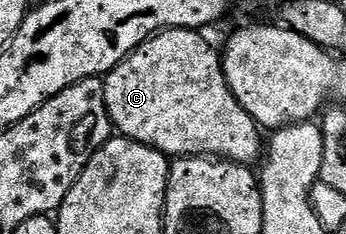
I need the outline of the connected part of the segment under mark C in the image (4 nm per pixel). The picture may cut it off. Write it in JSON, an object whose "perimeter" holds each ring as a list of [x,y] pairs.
{"perimeter":[[[161,30],[158,34],[153,34],[147,42],[143,42],[137,50],[132,51],[128,57],[123,58],[117,66],[113,66],[103,79],[104,84],[104,103],[108,109],[108,116],[112,120],[112,125],[123,137],[132,138],[135,142],[141,142],[147,146],[153,146],[160,150],[165,156],[171,156],[173,159],[180,160],[185,156],[215,156],[220,160],[229,162],[238,162],[241,164],[252,164],[256,157],[261,157],[262,142],[260,146],[261,127],[257,126],[255,120],[248,114],[242,113],[239,106],[236,105],[232,91],[228,88],[228,81],[224,75],[224,63],[221,55],[216,54],[216,50],[210,43],[204,39],[203,33],[194,30]]]}

